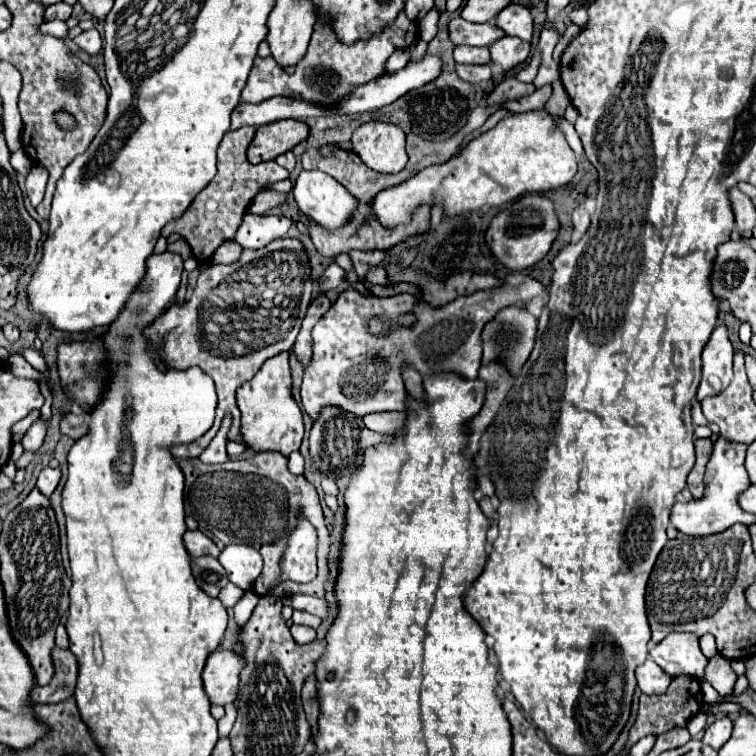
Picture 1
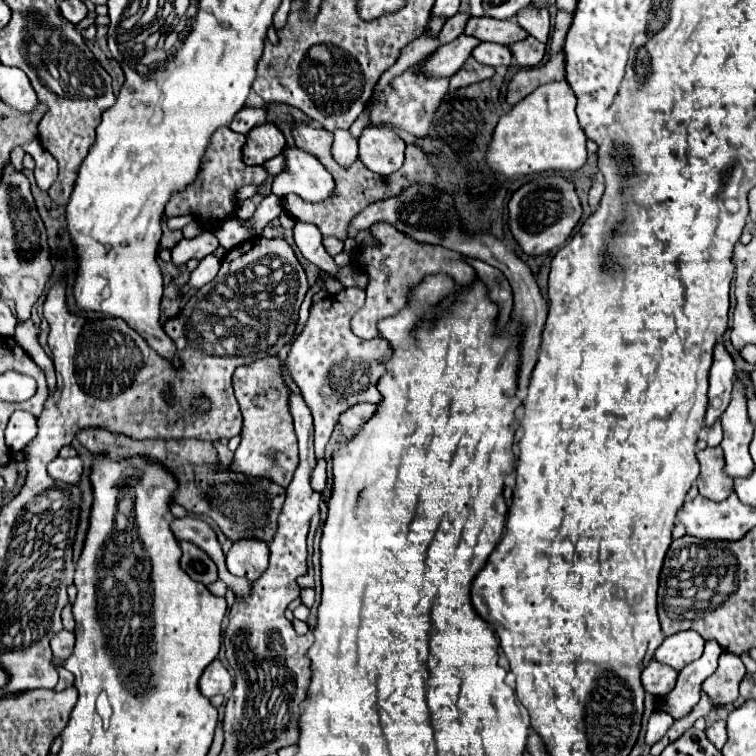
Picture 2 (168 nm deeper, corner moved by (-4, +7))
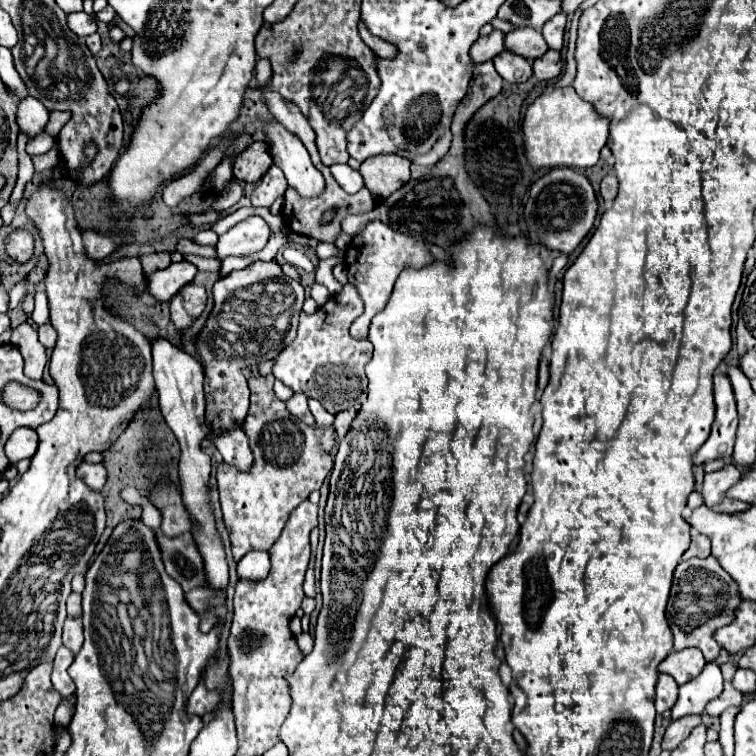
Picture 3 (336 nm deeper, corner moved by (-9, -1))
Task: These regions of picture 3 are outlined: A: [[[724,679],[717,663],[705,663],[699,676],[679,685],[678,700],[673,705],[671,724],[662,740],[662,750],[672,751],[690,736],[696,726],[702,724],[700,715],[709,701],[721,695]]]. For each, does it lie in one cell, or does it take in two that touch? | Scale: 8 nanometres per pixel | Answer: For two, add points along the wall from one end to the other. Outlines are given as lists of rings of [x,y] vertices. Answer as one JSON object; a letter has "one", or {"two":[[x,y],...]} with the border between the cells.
{"A":{"two":[[699,715],[682,715],[672,720]]}}

